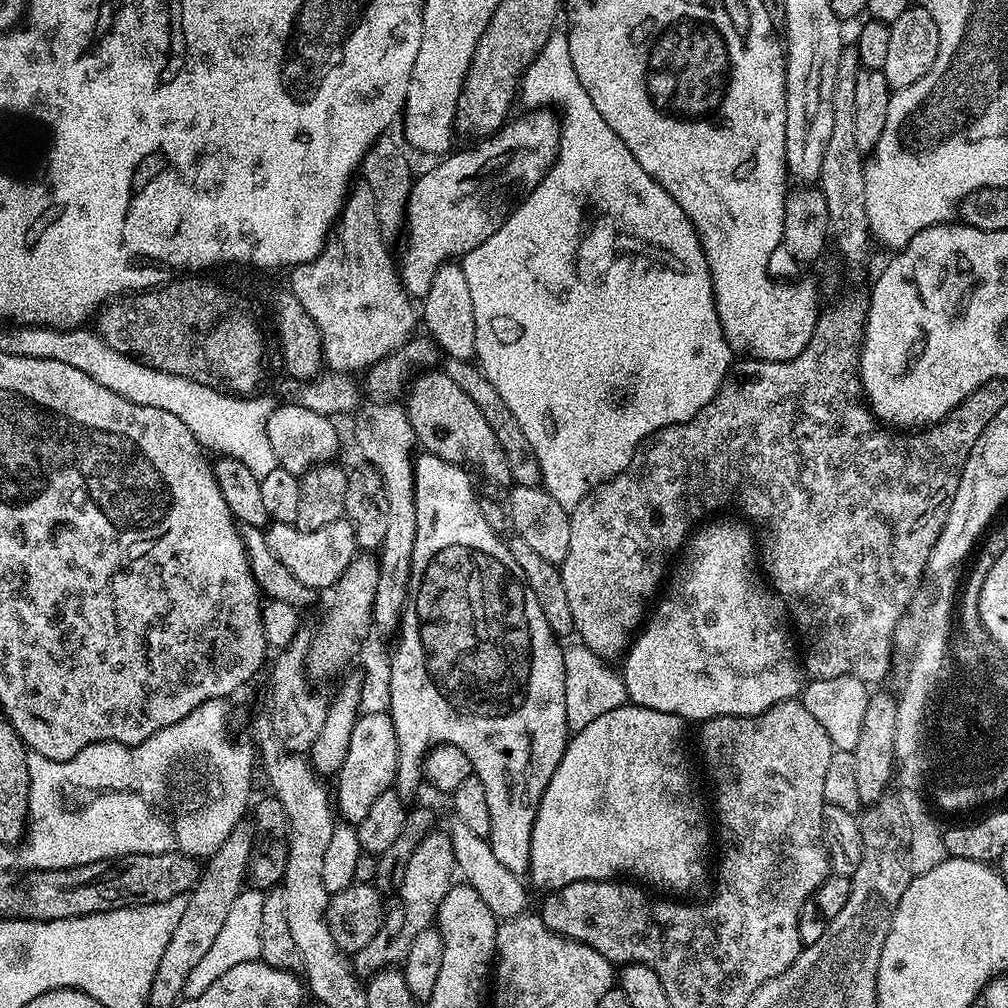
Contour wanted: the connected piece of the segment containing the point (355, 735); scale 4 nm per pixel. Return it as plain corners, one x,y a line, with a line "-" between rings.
384,710
366,712
357,715
354,730
350,730
350,746
346,746
346,758
334,777
335,811
343,823
353,826
360,824
372,803
395,785
398,766
395,720

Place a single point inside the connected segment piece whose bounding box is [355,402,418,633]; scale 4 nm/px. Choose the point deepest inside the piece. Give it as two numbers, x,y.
383,432

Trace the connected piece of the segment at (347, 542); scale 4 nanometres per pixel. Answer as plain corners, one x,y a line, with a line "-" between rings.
347,518
330,522
330,526
322,526
322,530
302,530
295,524
269,523
266,529
268,545
276,555
276,560
302,582
302,586
313,590
331,589
342,578
346,566
356,559
358,549
354,526

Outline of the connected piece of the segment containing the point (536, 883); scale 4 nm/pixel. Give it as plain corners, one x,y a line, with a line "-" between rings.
629,702
618,706
618,710
609,710
608,713
601,714
599,718
594,718
594,722
590,722
590,726
582,726
582,730
574,733
565,744
562,762
558,762
542,794
530,838
526,876
530,884
530,879
532,879
533,886
540,891
540,894
557,892
574,882
583,880
615,880
617,878
631,878
644,886
653,884
654,887
664,891
661,893
676,894
672,892
694,891
707,878
708,843
711,840
713,843
714,832
710,827
709,809
708,812
704,809
704,800
696,793
696,784
692,781
692,768
688,765
687,754
684,753
684,728
686,728
686,722
680,716
666,714
662,710
650,710
646,706
638,706

